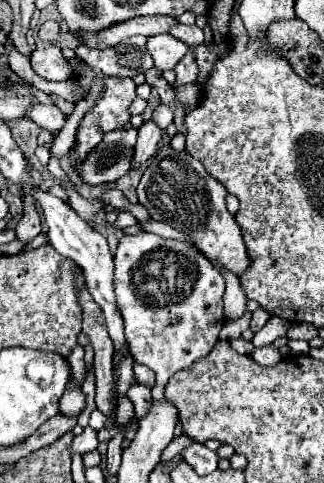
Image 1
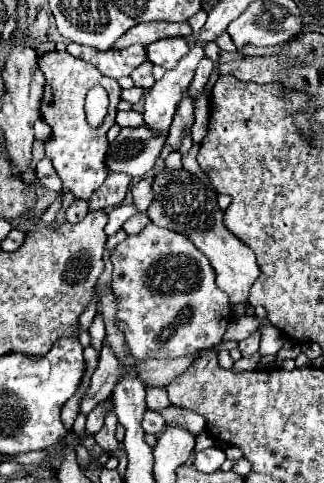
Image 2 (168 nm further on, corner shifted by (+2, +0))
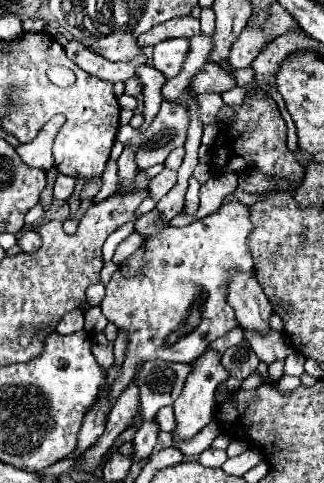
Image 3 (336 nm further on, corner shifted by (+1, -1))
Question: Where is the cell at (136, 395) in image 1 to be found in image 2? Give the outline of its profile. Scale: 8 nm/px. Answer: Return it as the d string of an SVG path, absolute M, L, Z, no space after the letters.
M151 410L145 412L145 418L143 418L141 424L143 424L143 430L145 430L147 434L159 434L159 432L165 428L163 416L157 414L157 412L151 412Z

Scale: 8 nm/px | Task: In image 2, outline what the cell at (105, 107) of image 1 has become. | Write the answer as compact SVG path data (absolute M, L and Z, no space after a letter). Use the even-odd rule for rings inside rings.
M53 50L49 54L39 56L39 66L41 66L41 72L47 78L39 112L41 112L41 118L53 130L51 140L45 142L45 156L51 158L59 178L63 180L63 188L67 192L71 192L75 198L89 200L91 194L103 184L103 180L109 174L107 164L105 164L105 156L107 156L107 148L109 148L107 130L115 124L117 104L121 100L121 86L117 84L117 80L99 74L97 68L89 66L89 62L73 58L67 50L65 52ZM95 84L103 86L109 94L107 116L101 122L101 126L97 126L97 128L89 126L89 122L85 118L85 110L83 110L85 94Z

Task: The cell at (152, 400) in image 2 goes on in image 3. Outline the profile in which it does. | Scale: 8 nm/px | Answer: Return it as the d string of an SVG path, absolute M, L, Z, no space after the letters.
M172 405L162 407L158 411L158 415L156 415L156 421L158 421L158 425L160 425L162 431L168 431L170 433L174 429L174 411L172 411Z

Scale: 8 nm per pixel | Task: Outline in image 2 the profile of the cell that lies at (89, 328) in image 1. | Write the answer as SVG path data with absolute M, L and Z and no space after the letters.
M109 414L109 418L105 418L105 426L93 436L95 442L107 452L113 454L115 450L119 450L119 442L115 438L115 426L117 426L117 416Z

